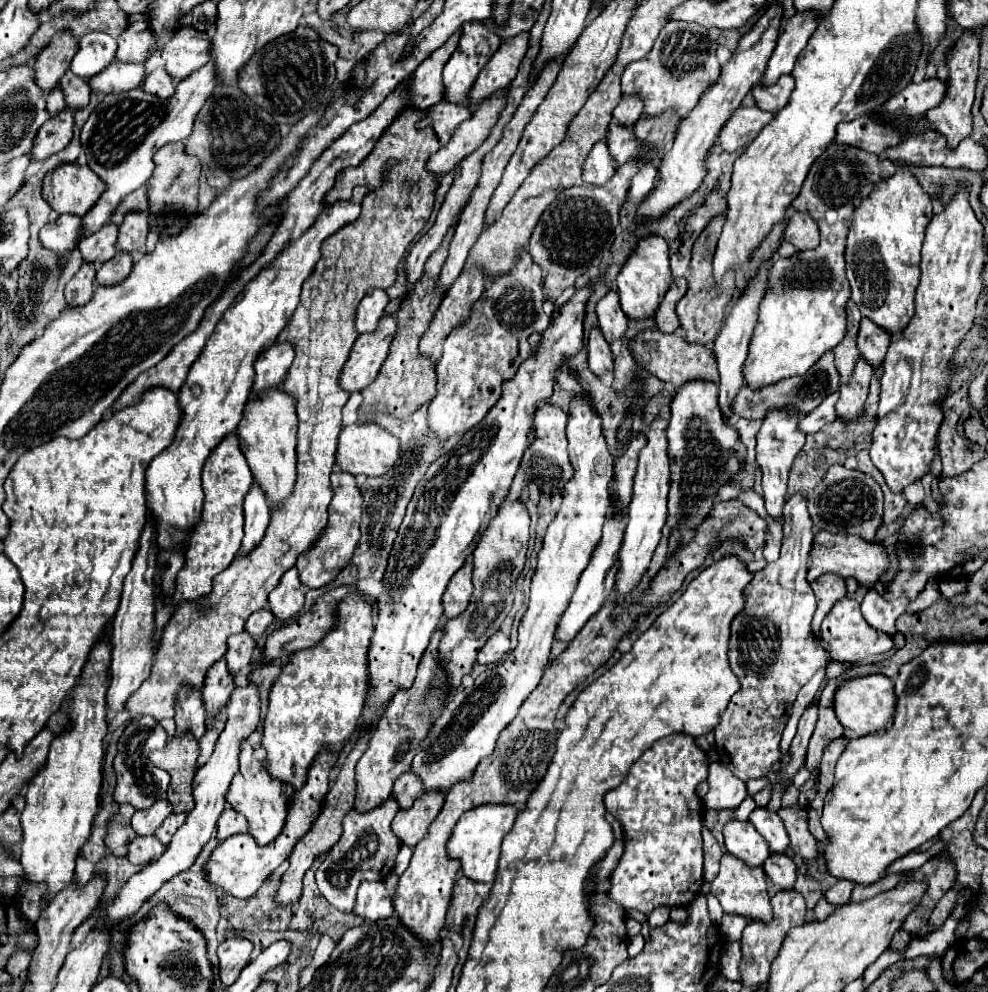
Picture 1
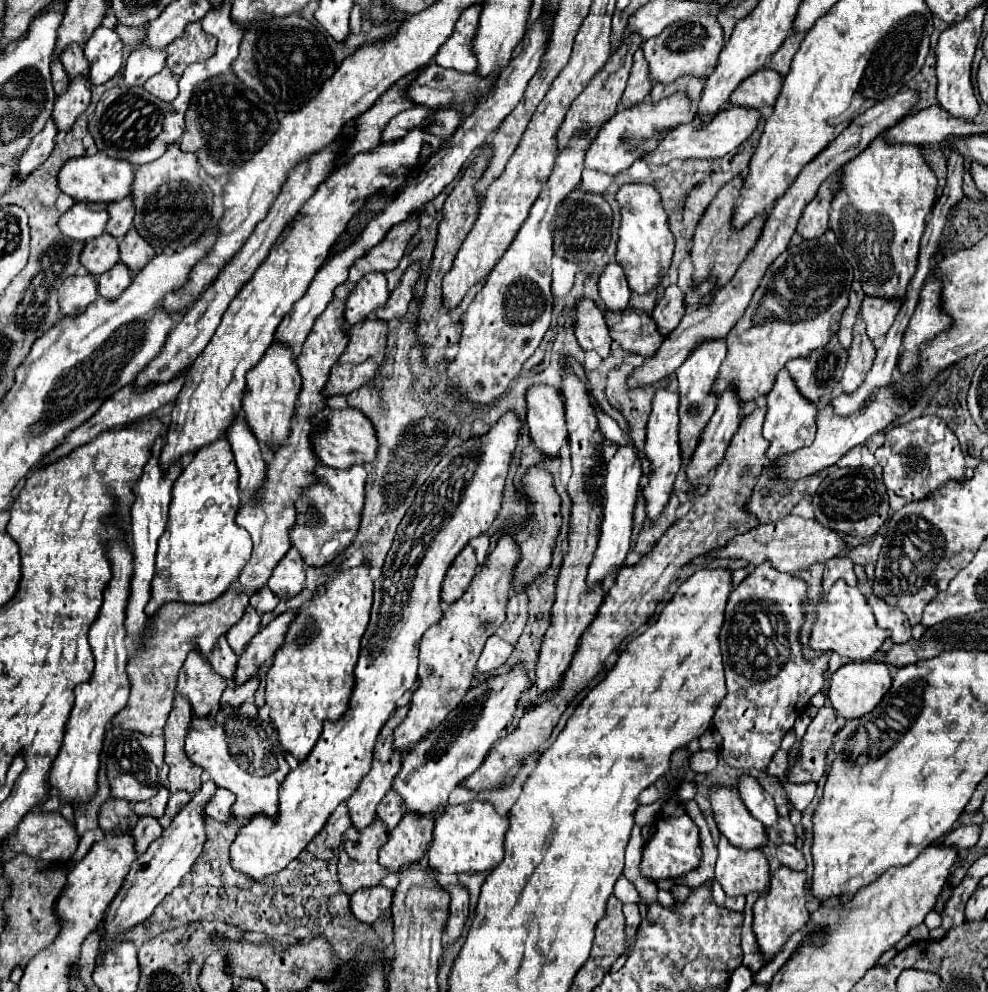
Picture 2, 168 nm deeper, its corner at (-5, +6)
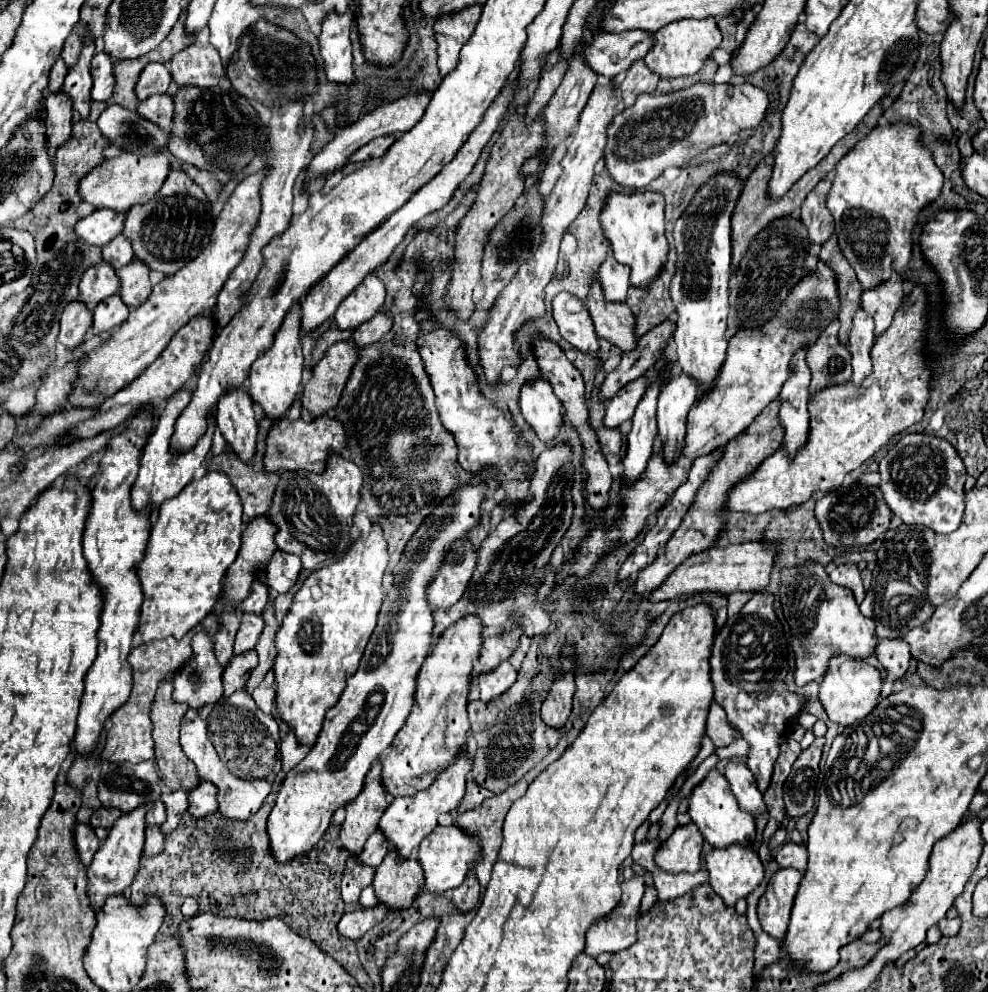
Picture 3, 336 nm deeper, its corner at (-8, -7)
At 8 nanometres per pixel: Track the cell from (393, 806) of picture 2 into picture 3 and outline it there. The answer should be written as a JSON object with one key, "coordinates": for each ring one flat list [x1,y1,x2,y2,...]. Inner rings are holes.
{"coordinates":[[377,828,377,830,369,836,369,840,367,840,367,844,365,844,365,850,359,854,359,862,367,864,367,866,379,866,379,864,383,862,385,854,389,852,389,848,391,848,391,842,385,838,383,830]]}

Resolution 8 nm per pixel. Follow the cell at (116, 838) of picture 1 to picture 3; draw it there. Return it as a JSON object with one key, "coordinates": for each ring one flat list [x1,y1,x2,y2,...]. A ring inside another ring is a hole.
{"coordinates":[[99,808,91,816,91,826,93,828,105,828,105,830,109,830,121,816,123,816,121,810,115,810,115,808]]}

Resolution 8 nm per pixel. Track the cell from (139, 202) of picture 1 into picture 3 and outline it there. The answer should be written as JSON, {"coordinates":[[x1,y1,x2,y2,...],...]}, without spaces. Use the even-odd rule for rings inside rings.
{"coordinates":[[115,236,107,246,103,246,103,260,115,268,121,268,133,260,133,246,127,236]]}

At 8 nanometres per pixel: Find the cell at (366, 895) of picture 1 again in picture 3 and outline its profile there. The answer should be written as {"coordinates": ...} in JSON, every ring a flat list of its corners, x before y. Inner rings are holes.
{"coordinates":[[375,906,375,908,359,908,349,910,343,914,339,922,339,932,351,940,359,940,365,932,369,932,373,926,377,926,385,916,389,908,387,906]]}

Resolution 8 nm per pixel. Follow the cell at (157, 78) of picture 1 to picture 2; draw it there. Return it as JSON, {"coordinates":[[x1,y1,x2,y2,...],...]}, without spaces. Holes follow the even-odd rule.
{"coordinates":[[164,67,158,75,150,77,144,83,144,89,148,89,148,93,160,97,162,101,174,101,178,95,178,81,176,77,170,73,168,67]]}

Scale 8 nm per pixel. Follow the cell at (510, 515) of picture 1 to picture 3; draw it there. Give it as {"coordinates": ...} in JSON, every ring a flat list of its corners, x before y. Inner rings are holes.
{"coordinates":[[465,616,437,636,435,642,417,678,415,706,399,734,395,734,391,754,381,758,383,784,391,796,407,796,427,788,455,760,457,750,467,744,469,678,483,646,483,622,477,616]]}

